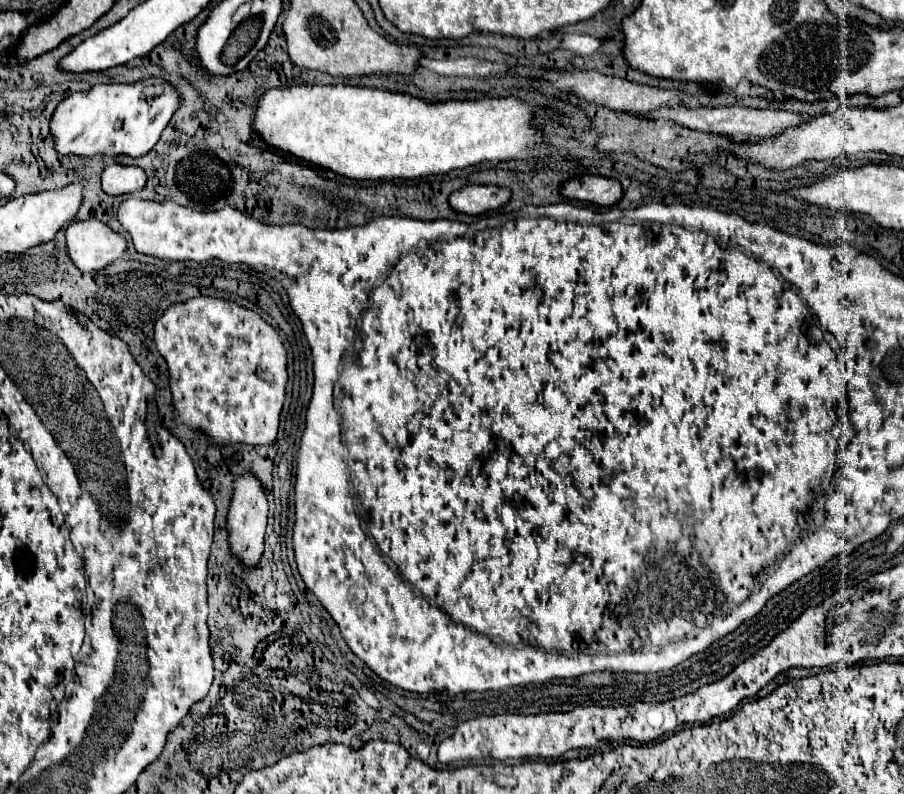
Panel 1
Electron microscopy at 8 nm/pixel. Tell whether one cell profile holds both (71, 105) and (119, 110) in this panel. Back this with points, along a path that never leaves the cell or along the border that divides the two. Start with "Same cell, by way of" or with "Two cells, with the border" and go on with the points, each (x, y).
Same cell, by way of (95, 106)

